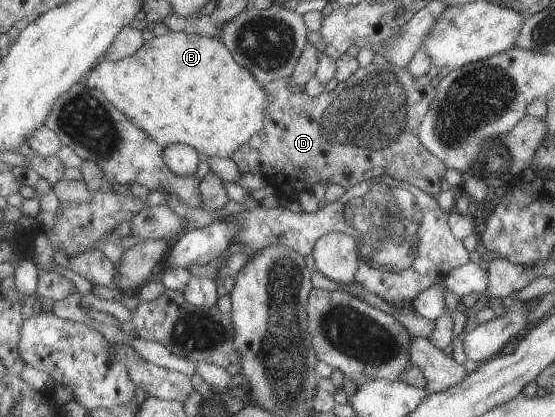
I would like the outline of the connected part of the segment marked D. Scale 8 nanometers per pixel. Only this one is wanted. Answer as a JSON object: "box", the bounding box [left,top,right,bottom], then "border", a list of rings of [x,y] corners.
{"box":[232,55,448,199],"border":[[[374,55],[370,64],[360,67],[347,81],[338,82],[334,90],[323,90],[316,96],[309,95],[305,86],[295,85],[291,76],[281,78],[275,82],[269,82],[265,85],[268,98],[270,99],[268,103],[267,123],[257,135],[253,136],[247,143],[244,143],[234,153],[232,160],[242,173],[261,173],[268,182],[269,191],[273,191],[277,196],[283,198],[290,197],[290,199],[297,199],[301,192],[305,190],[311,192],[313,185],[319,182],[326,184],[336,183],[348,190],[350,187],[357,186],[358,183],[371,181],[379,176],[391,176],[396,180],[409,182],[436,198],[436,195],[439,195],[443,187],[445,187],[445,173],[447,173],[448,167],[446,163],[443,163],[442,159],[439,159],[439,156],[431,153],[419,139],[419,130],[421,129],[423,120],[426,118],[427,112],[430,110],[431,102],[434,101],[436,86],[436,78],[429,77],[427,74],[416,76],[408,67],[399,67],[379,55]]]}

